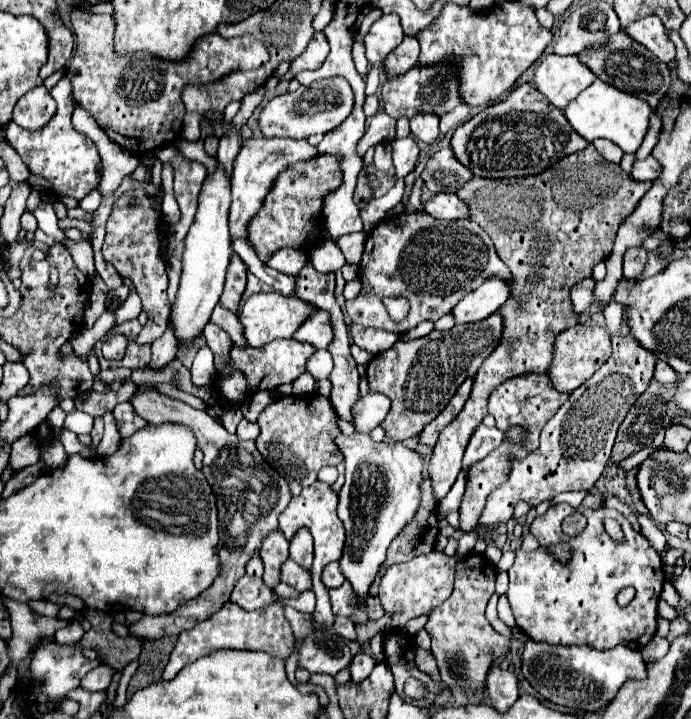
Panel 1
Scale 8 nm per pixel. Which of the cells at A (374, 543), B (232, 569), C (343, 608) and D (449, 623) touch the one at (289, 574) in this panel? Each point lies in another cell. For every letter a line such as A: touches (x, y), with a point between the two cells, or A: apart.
A: apart
B: apart
C: apart
D: apart

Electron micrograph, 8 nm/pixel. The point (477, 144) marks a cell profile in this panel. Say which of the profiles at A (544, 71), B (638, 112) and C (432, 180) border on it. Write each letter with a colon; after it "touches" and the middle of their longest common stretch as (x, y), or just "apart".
A: touches (546, 97)
B: touches (574, 128)
C: touches (460, 161)

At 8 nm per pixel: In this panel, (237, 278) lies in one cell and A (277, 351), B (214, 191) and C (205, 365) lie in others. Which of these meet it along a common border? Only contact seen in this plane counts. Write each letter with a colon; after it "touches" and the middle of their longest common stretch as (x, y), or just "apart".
A: apart
B: touches (225, 277)
C: apart

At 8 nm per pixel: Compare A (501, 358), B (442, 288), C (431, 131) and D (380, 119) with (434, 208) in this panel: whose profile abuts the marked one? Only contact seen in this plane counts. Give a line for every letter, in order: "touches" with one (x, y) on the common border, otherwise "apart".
A: touches (464, 203)
B: touches (444, 219)
C: apart
D: apart

